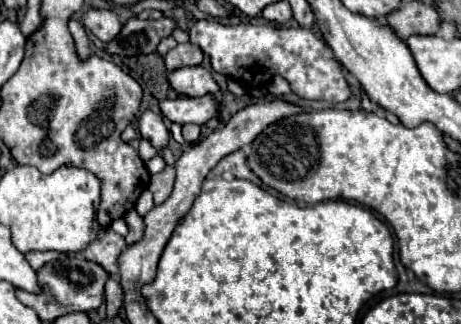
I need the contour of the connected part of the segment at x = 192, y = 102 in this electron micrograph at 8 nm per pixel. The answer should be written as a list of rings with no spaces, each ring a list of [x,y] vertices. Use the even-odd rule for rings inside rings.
[[[209,95],[197,99],[189,99],[189,97],[165,99],[159,103],[159,107],[163,107],[165,119],[179,125],[187,125],[187,123],[205,125],[211,117],[219,113],[219,101]]]

